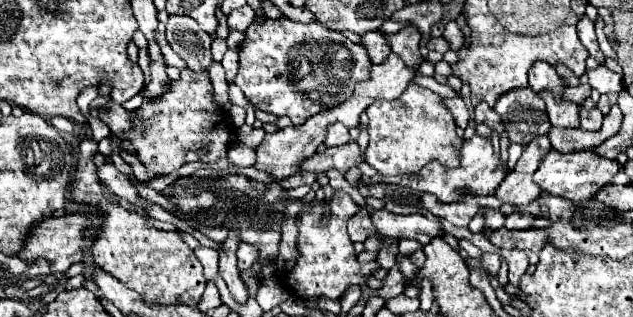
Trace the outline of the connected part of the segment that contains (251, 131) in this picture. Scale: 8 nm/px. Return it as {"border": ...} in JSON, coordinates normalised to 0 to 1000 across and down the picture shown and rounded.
{"border":[[[382,394],[376,407],[376,445],[404,470],[417,438],[417,407],[408,407],[408,401],[398,401],[398,394]]]}

